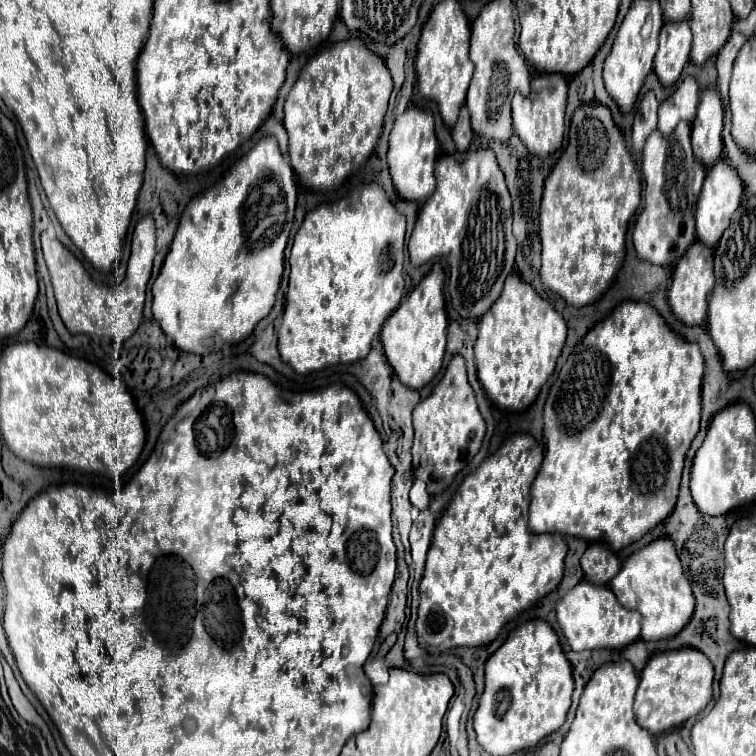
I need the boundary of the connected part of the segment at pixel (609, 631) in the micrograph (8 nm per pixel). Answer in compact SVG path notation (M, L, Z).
M587 580L579 582L557 602L557 622L573 652L613 648L623 650L640 636L642 616L637 610L625 608L617 602L607 586L595 586Z

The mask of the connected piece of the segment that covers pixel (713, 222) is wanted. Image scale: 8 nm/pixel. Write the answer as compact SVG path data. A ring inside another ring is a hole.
M721 158L713 168L707 170L707 178L703 182L703 190L701 190L701 196L697 200L695 232L697 232L699 242L705 242L705 246L709 246L709 248L717 246L725 228L731 222L731 216L735 214L735 210L741 204L741 196L743 196L743 184L741 184L739 174L725 162L725 158Z

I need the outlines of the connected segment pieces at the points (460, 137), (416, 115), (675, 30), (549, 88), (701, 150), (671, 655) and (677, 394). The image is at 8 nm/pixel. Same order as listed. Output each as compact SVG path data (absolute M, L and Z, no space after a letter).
M463 106L459 120L453 128L453 142L455 142L459 152L465 152L471 140L473 140L473 130L471 130L471 124L469 124L469 110Z
M411 106L401 116L397 116L395 126L391 130L387 166L389 166L391 182L403 200L423 204L429 198L429 194L433 194L435 190L433 164L437 158L437 136L435 136L433 124L435 122L433 122L431 112Z
M665 22L659 36L659 50L655 54L655 74L663 86L673 86L685 64L689 62L691 28L689 22Z
M563 74L533 76L529 98L523 98L521 94L515 94L515 98L513 98L513 126L515 126L517 136L527 146L527 150L531 150L531 154L537 154L541 158L549 158L555 150L561 148L563 134L565 134L565 106L567 106L567 78Z
M715 88L701 92L701 102L691 128L695 158L705 168L713 166L713 162L717 162L717 158L723 154L723 104Z
M679 648L655 654L641 672L639 688L635 694L635 720L653 736L681 726L691 716L697 716L711 700L713 666L709 658L695 648Z
M629 300L623 302L613 310L611 316L595 324L589 334L575 346L573 354L565 362L565 366L559 372L557 382L553 384L547 402L545 402L545 460L543 466L531 486L531 506L529 506L529 530L535 534L553 534L559 532L563 536L575 536L583 538L587 542L605 542L605 546L613 546L613 550L621 550L639 538L643 538L649 530L653 530L659 522L663 522L675 508L677 494L679 494L679 482L681 482L681 470L685 462L685 454L693 442L693 438L699 432L699 420L701 420L701 378L703 378L705 362L701 358L701 350L693 342L687 342L685 338L673 334L661 314L647 304L645 300Z

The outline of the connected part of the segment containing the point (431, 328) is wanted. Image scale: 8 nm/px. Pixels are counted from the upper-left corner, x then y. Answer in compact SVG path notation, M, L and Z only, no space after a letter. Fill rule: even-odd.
M433 266L433 270L421 280L421 284L409 292L399 308L387 318L381 330L381 344L391 364L395 376L409 388L421 390L427 386L443 366L445 342L447 342L447 314L443 298L443 270Z

